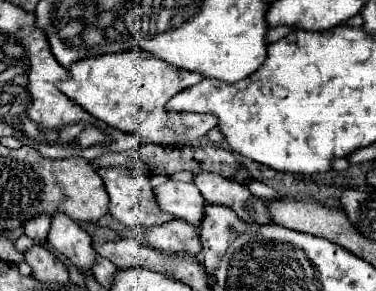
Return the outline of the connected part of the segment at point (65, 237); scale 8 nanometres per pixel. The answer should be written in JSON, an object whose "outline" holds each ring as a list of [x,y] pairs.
{"outline":[[[56,212],[52,216],[52,226],[48,232],[48,242],[62,252],[76,268],[90,270],[94,264],[94,248],[90,236],[66,214]]]}

